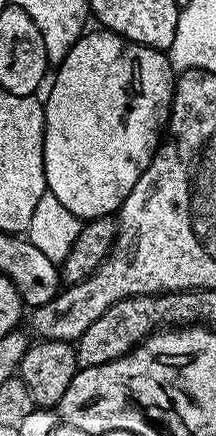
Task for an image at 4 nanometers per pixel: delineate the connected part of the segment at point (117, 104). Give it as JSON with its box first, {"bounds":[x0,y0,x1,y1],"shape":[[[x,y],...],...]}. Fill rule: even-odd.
{"bounds":[43,31,177,222],"shape":[[[88,31],[80,36],[78,42],[69,50],[69,54],[54,69],[55,81],[51,84],[51,93],[45,96],[43,110],[45,114],[43,153],[45,154],[47,190],[55,195],[57,202],[61,202],[61,206],[65,206],[65,210],[69,210],[83,222],[96,220],[98,216],[118,213],[125,198],[129,198],[129,190],[133,190],[133,186],[137,186],[137,178],[141,178],[141,174],[145,174],[149,162],[154,158],[155,152],[160,146],[167,122],[171,118],[171,103],[175,97],[175,81],[177,79],[176,69],[171,67],[171,61],[166,51],[150,48],[144,44],[135,44],[132,40],[126,40],[124,36],[119,36],[115,32],[98,31]]]}

